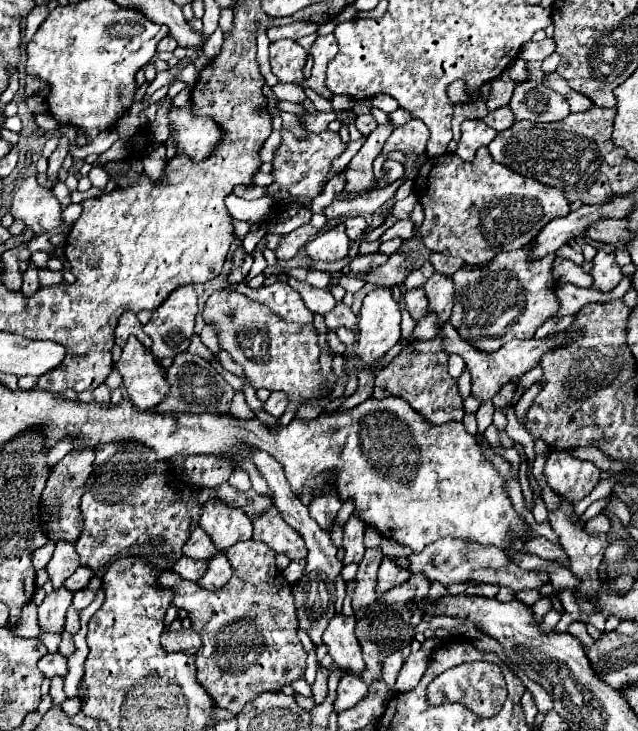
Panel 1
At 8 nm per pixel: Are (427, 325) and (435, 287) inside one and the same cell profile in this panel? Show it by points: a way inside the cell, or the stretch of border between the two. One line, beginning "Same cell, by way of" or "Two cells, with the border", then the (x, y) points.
Two cells, with the border (429, 312), (437, 315), (437, 326), (440, 329)

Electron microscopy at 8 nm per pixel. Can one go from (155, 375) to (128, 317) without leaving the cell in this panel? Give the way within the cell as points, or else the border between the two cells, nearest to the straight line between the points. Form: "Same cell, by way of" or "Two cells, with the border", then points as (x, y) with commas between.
Two cells, with the border (123, 348), (131, 336), (136, 337), (144, 347), (151, 348)

